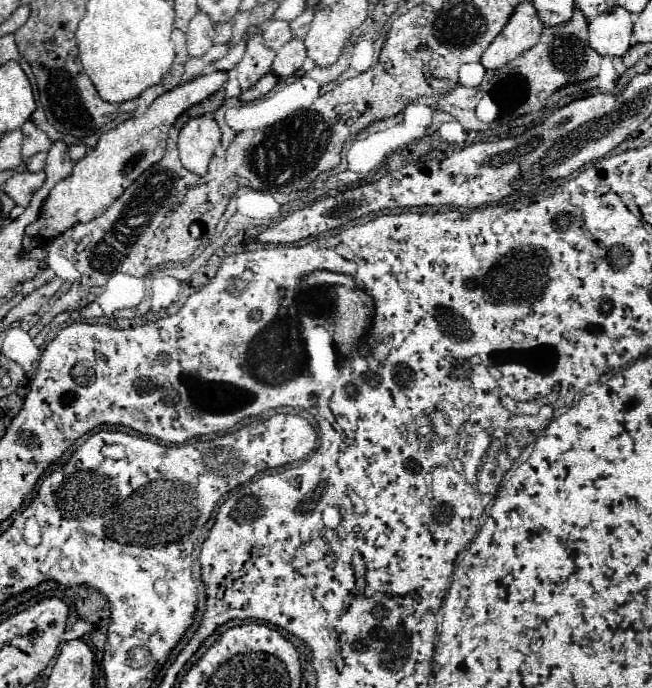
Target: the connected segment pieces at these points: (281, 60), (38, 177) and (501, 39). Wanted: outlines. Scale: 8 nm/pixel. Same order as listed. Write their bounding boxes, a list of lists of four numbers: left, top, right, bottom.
[[271,39,307,79],[5,171,45,207],[481,3,543,69]]

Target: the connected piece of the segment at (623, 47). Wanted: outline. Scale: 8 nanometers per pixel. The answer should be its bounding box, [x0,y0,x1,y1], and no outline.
[589,7,633,57]

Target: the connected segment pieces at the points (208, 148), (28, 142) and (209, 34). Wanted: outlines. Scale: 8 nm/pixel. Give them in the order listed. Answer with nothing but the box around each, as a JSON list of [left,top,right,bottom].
[[179,115,221,175],[21,121,51,159],[187,13,215,57]]

